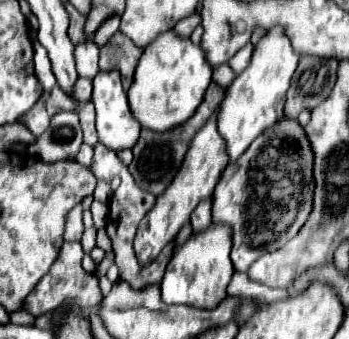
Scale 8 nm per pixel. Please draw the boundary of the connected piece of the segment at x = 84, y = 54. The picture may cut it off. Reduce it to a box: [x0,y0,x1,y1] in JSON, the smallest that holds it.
[75,42,99,78]

